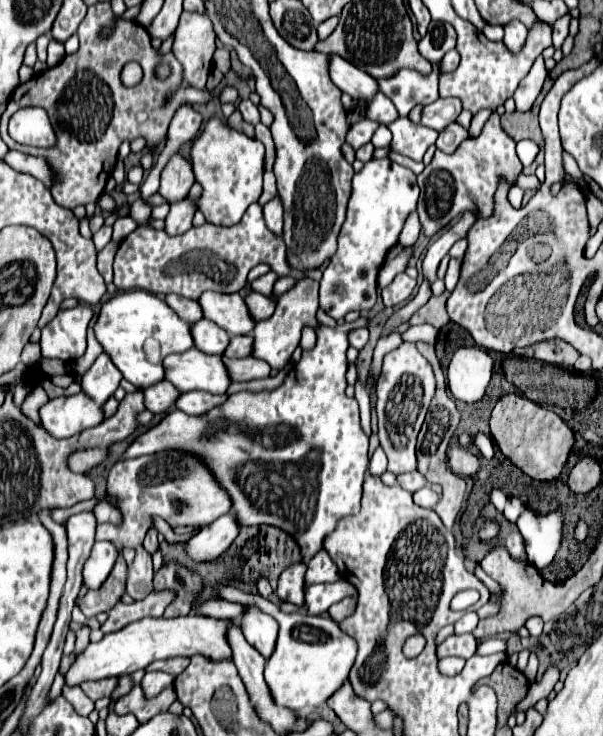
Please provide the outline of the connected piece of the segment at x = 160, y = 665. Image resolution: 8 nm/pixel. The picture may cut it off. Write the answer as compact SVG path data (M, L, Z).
M173 657L167 661L155 661L145 671L169 671L171 675L179 675L181 671L185 671L187 665L189 665L187 657Z

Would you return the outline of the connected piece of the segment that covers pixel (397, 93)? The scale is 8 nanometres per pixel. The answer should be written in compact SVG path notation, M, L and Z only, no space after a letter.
M433 65L431 75L427 77L421 77L417 71L411 71L411 69L401 69L395 77L378 79L377 82L381 91L393 101L399 116L405 117L412 108L406 109L406 106L402 106L401 97L405 97L403 101L409 102L409 105L415 105L417 101L421 105L429 105L439 97L437 79L439 79L437 65Z

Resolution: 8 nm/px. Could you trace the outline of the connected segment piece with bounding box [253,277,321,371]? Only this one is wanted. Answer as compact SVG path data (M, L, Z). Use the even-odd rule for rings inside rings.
M301 277L301 279L297 279L293 289L289 289L287 293L283 293L277 299L277 309L275 309L273 317L257 323L253 329L253 339L255 339L253 357L267 361L275 371L281 371L291 361L291 355L299 345L303 327L311 327L311 329L321 327L321 323L317 321L317 311L319 311L317 291L319 291L317 281L313 281L309 277Z

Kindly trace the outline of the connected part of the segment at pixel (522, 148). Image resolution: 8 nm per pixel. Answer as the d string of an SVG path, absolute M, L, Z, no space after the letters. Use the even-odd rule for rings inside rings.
M528 139L521 140L516 145L516 152L523 167L530 166L535 160L539 151L540 149L538 145Z

